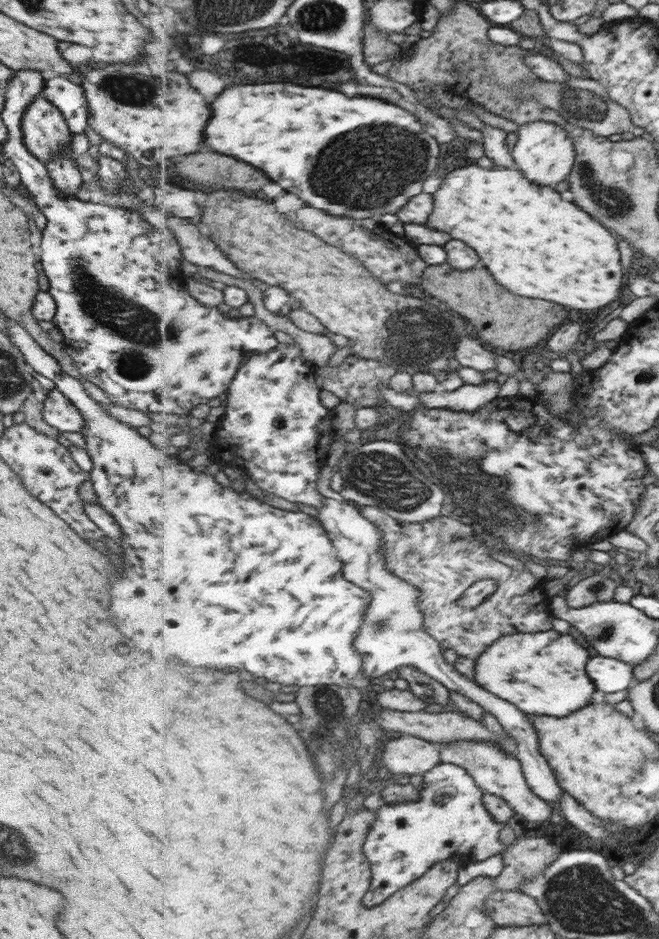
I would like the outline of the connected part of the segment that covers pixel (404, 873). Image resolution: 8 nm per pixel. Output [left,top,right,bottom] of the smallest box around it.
[363,763,506,908]

